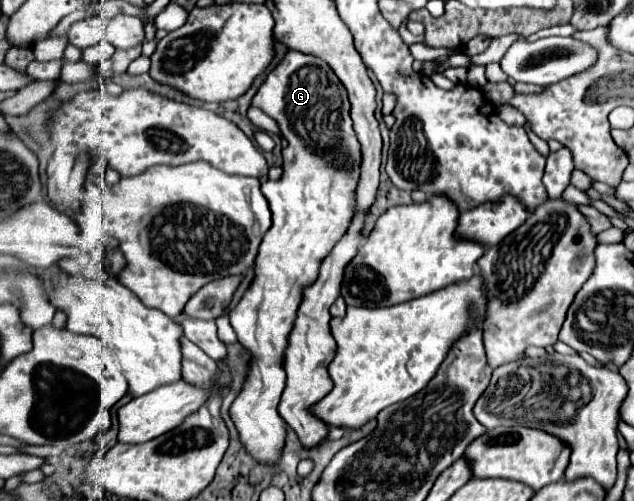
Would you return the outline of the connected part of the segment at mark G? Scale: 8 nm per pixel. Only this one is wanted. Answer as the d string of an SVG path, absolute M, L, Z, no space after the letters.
M289 50L279 66L269 72L267 80L261 84L257 94L253 96L255 106L265 110L271 118L281 126L281 134L289 142L283 150L283 174L279 180L271 180L261 184L261 192L269 200L269 208L273 212L273 226L265 234L257 260L255 260L255 276L245 290L239 304L229 312L231 326L237 334L239 344L251 352L248 376L243 382L241 392L233 400L229 408L229 416L237 426L239 440L247 454L259 464L277 464L287 438L287 422L279 418L277 404L285 386L285 370L283 370L283 352L287 348L287 336L295 322L297 306L301 302L301 288L311 284L317 278L319 262L329 254L331 246L343 236L347 230L349 218L353 218L353 190L359 178L359 162L361 150L353 132L353 120L349 116L349 98L347 92L337 78L337 74L317 56L309 56L303 52Z

